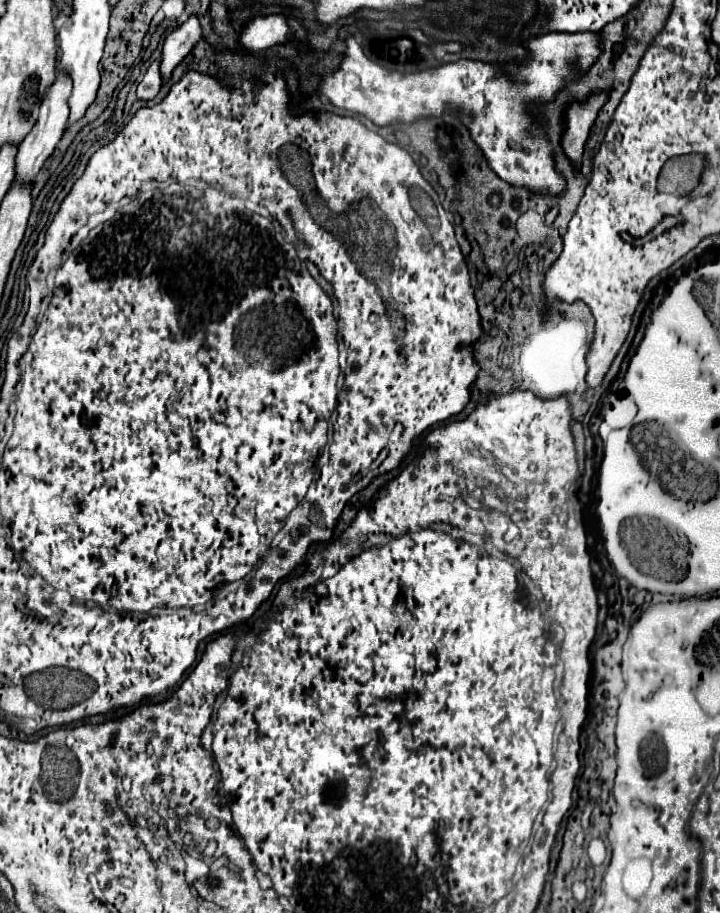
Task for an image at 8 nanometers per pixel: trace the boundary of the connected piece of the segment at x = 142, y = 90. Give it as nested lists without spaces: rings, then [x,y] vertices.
[[[155,61],[147,69],[143,81],[137,85],[137,99],[151,101],[159,93],[159,89],[161,89],[161,73],[159,73],[159,61]]]

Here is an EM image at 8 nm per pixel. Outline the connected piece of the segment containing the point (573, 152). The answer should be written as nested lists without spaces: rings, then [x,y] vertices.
[[[599,93],[589,97],[585,103],[573,103],[567,109],[567,131],[563,135],[563,149],[575,161],[577,167],[581,163],[583,145],[587,141],[589,129],[595,121],[595,113],[605,101],[607,101],[607,93]]]

